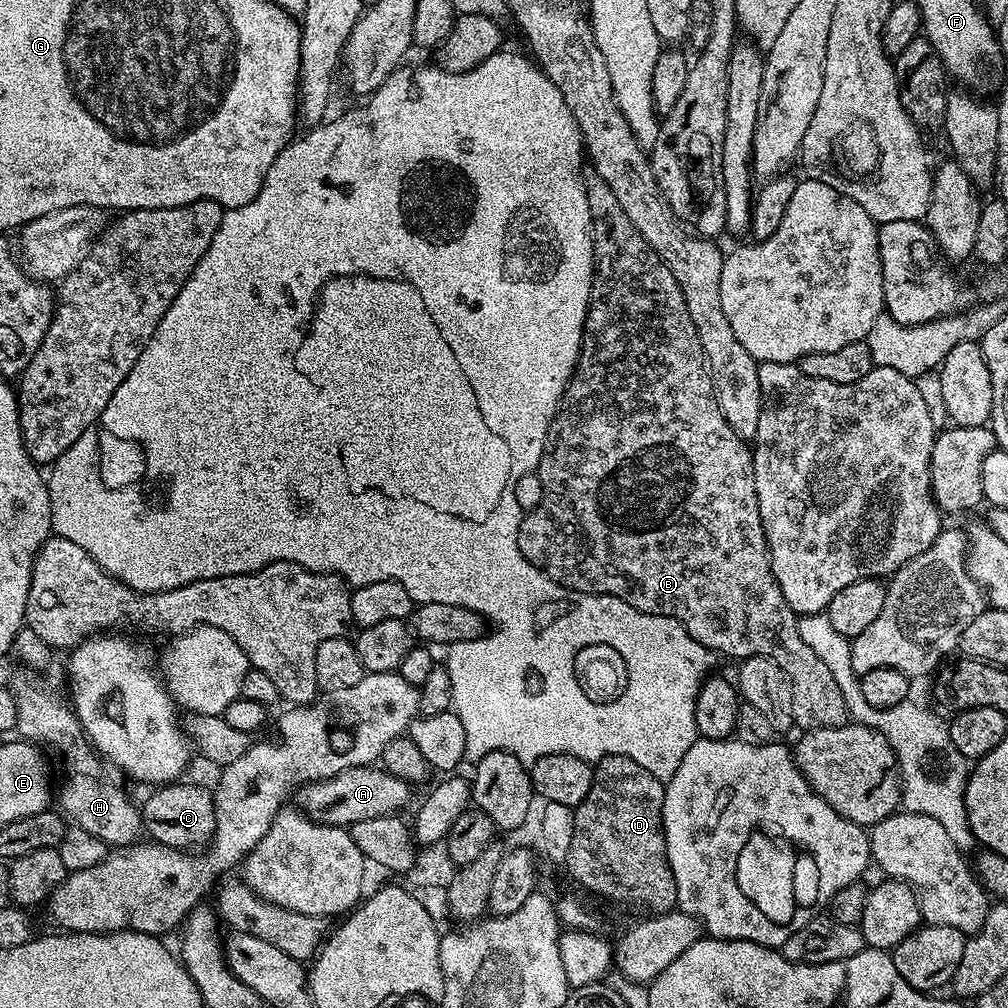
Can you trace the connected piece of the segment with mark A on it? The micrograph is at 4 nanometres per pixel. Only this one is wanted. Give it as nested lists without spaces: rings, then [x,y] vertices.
[[[382,766],[351,768],[325,780],[302,785],[294,793],[294,804],[299,811],[311,820],[317,820],[319,824],[348,828],[354,822],[362,822],[362,818],[378,818],[399,813],[399,808],[407,806],[408,799],[412,796],[411,790],[413,791],[409,781],[403,776],[387,772]]]

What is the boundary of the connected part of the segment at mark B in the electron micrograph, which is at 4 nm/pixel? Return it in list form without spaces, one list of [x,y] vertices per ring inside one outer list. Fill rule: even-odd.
[[[594,170],[585,171],[583,177],[586,202],[590,206],[592,219],[592,297],[588,303],[580,357],[576,359],[576,368],[564,388],[560,408],[548,428],[544,453],[540,459],[538,475],[542,482],[542,502],[538,502],[538,506],[521,519],[518,546],[531,564],[543,568],[550,579],[557,580],[573,592],[622,598],[622,602],[634,606],[639,612],[674,618],[703,648],[711,648],[713,653],[719,655],[721,652],[724,656],[733,656],[733,661],[761,656],[778,662],[778,666],[782,666],[782,670],[788,675],[792,687],[792,723],[797,729],[837,728],[849,723],[846,698],[842,698],[838,682],[834,682],[826,662],[822,662],[822,658],[818,658],[818,654],[814,654],[814,650],[810,650],[810,646],[802,642],[802,634],[798,634],[798,614],[790,606],[790,602],[782,598],[782,590],[772,573],[768,543],[758,510],[758,494],[754,490],[752,450],[749,441],[734,434],[730,422],[726,422],[726,418],[722,416],[716,392],[712,388],[712,378],[704,362],[704,351],[698,342],[698,330],[694,330],[690,310],[686,310],[682,286],[678,286],[678,278],[674,278],[670,266],[666,266],[666,262],[652,249],[652,245],[646,242],[646,238],[642,238],[638,226],[634,226],[634,222],[626,218],[626,210],[622,210],[618,198],[614,198],[614,190],[610,190],[605,180]]]

